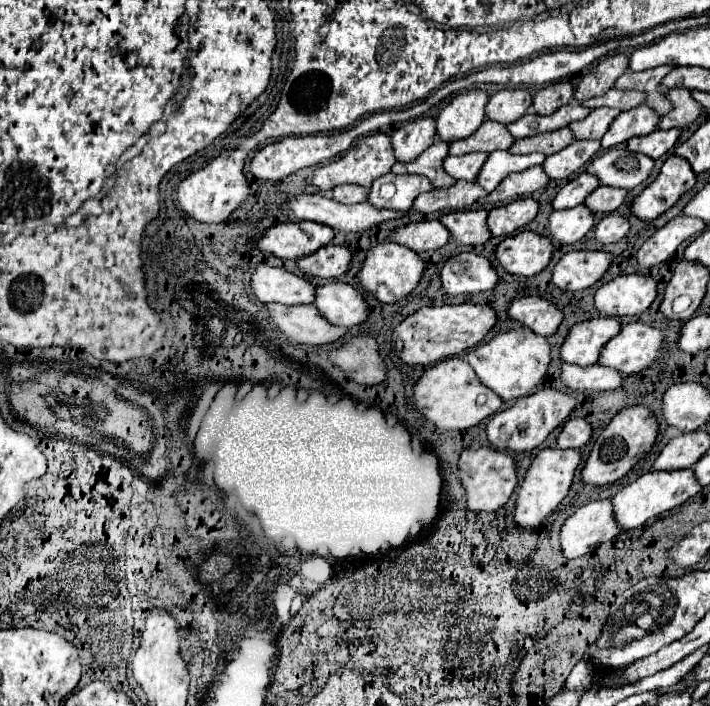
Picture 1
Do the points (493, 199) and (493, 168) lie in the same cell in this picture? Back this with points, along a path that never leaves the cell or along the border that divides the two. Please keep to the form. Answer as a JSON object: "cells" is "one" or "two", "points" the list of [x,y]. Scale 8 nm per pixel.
{"cells":"two","points":[[488,193],[495,191],[495,188],[508,175],[521,173],[536,165],[542,166]]}

